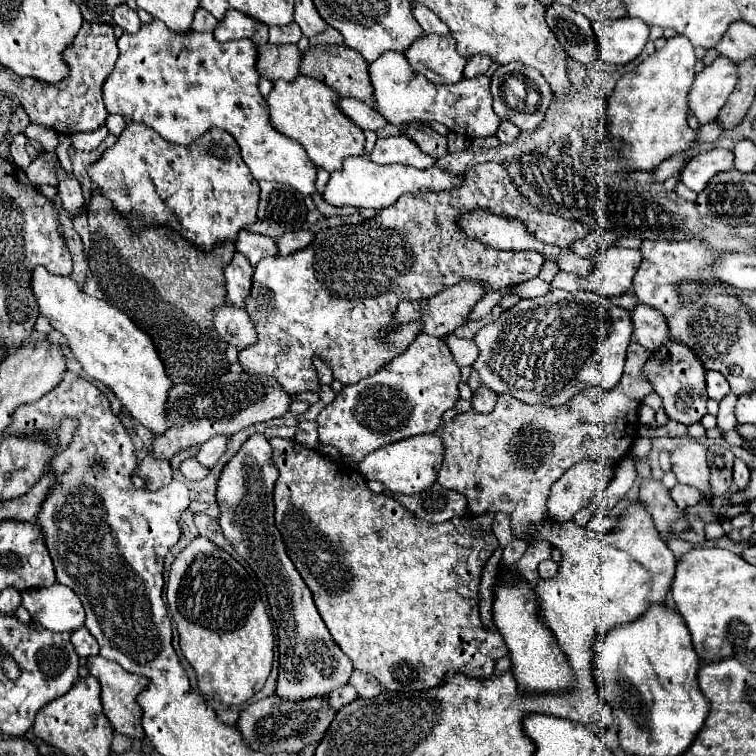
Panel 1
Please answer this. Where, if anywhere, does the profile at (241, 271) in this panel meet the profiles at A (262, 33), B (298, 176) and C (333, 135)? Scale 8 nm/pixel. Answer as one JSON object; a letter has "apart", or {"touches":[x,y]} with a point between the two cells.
{"A":"apart","B":"apart","C":"apart"}

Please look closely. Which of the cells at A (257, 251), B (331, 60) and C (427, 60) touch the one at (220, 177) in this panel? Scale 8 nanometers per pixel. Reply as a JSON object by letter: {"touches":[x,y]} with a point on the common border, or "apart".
{"A":{"touches":[238,233]},"B":"apart","C":"apart"}

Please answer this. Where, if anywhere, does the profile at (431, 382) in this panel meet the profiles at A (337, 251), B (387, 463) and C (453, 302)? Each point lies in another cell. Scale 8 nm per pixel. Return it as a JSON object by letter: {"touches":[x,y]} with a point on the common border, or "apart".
{"A":{"touches":[384,365]},"B":{"touches":[393,442]},"C":{"touches":[432,335]}}

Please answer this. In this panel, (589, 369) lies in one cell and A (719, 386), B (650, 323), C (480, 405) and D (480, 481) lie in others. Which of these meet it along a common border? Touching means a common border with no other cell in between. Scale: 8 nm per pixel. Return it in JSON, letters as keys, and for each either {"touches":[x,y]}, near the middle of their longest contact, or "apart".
{"A":"apart","B":{"touches":[632,325]},"C":{"touches":[490,389]},"D":{"touches":[576,393]}}

